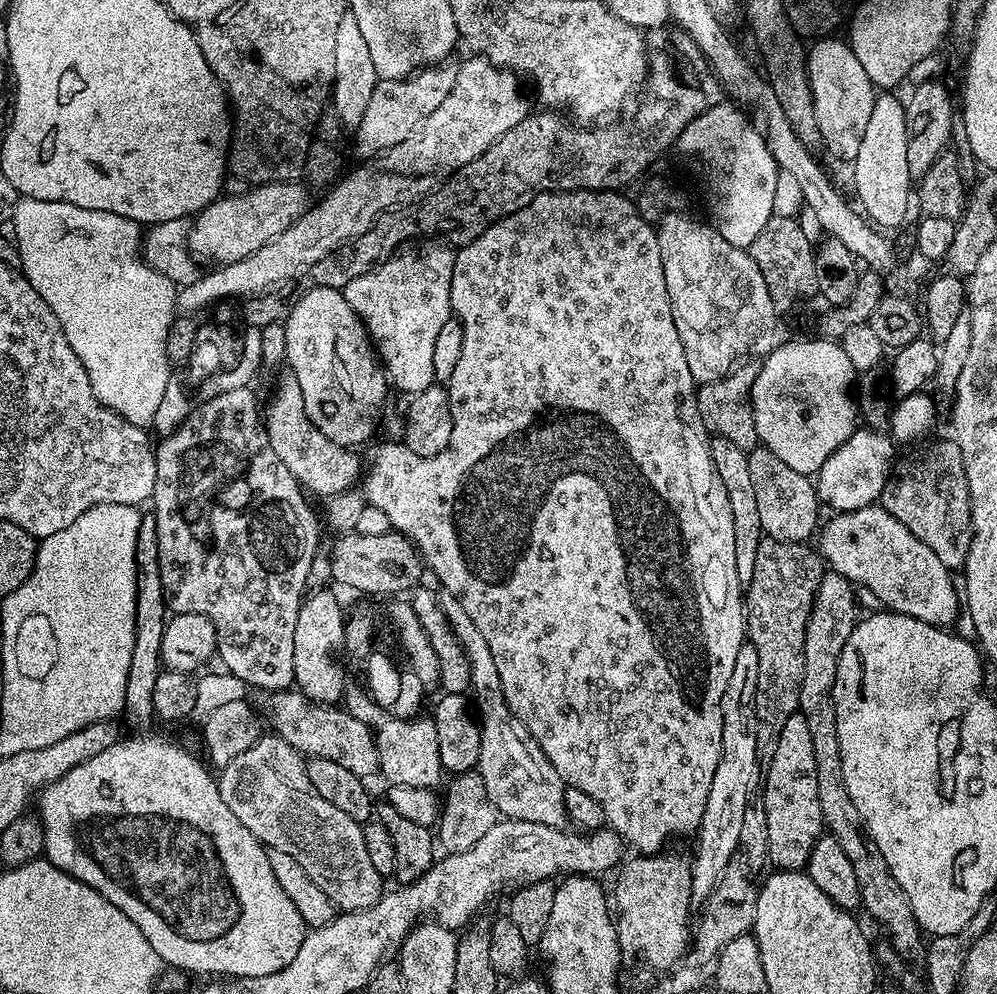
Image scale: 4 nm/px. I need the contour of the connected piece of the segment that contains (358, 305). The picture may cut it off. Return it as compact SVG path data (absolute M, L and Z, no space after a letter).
M424 238L393 252L392 257L373 272L354 278L354 282L342 290L346 302L350 302L354 314L364 323L395 391L397 388L400 392L415 394L426 390L436 380L434 342L442 326L454 316L450 286L455 261L456 252L447 243Z

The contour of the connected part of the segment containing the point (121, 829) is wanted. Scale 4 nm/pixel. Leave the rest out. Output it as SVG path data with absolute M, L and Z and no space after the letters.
M136 736L133 740L117 740L114 746L110 746L110 750L102 750L102 754L74 766L74 770L40 789L38 819L44 827L43 855L54 866L58 866L58 870L98 890L102 898L118 906L118 910L122 910L122 914L126 914L126 918L130 918L130 922L134 922L134 926L138 926L138 930L146 934L146 942L154 946L154 954L158 954L158 958L169 969L179 970L185 974L197 972L200 976L208 975L208 978L269 976L282 970L282 966L290 966L290 962L294 962L298 946L302 946L304 941L306 925L302 922L302 914L298 914L297 908L294 907L294 902L290 902L290 897L282 891L282 886L278 886L274 870L270 870L269 849L261 844L257 836L250 834L250 830L246 830L246 826L238 822L230 806L222 802L217 777L213 773L211 776L204 769L205 761L201 760L191 756L182 745L175 744L164 736Z

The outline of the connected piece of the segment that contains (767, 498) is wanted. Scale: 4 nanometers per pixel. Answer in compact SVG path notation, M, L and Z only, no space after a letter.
M757 446L748 453L750 478L754 485L754 498L758 501L758 518L762 518L762 533L769 540L802 544L817 535L821 523L822 505L816 497L816 485L811 479L791 466L786 466L778 454Z

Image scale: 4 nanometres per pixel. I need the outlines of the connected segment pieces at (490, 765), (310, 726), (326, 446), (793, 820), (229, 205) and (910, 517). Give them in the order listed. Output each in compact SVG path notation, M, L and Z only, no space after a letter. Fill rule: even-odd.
M441 591L438 599L452 633L458 638L464 653L468 655L470 696L474 701L481 727L478 774L486 786L490 802L501 817L564 828L569 823L564 809L565 782L558 774L558 770L554 770L544 751L521 728L520 723L512 716L512 711L506 706L502 682L498 678L498 666L494 666L494 654L490 654L490 645L487 644L486 638L482 638L478 626L470 622L470 614L462 610L456 597L449 592Z
M281 690L279 692L267 693L268 701L264 704L263 715L266 717L268 724L275 735L280 736L296 752L303 754L305 757L316 757L318 759L329 759L341 766L346 766L347 770L352 770L354 774L363 778L376 776L380 767L378 750L376 749L376 737L372 734L372 729L363 724L357 716L352 715L351 711L345 710L340 706L329 706L318 704L315 700L306 698L298 690Z
M284 370L276 389L272 392L272 401L266 404L262 412L264 429L268 431L270 446L274 446L274 454L286 462L286 470L294 474L300 487L313 497L327 498L347 492L360 476L360 460L351 447L334 442L314 426L302 402L302 386L298 386L298 378L290 370Z
M799 714L786 718L774 758L762 776L762 803L766 810L767 863L776 870L799 872L807 869L814 842L825 831L822 806L818 806L818 778L814 764L814 742L806 718Z
M287 180L273 184L257 184L241 196L221 195L213 204L207 204L196 213L192 233L188 235L188 248L197 261L208 266L219 266L238 262L246 254L254 254L266 242L278 238L286 226L294 226L310 207L308 192L303 183ZM205 260L205 261L204 261Z
M951 438L929 439L921 443L917 452L895 461L888 481L879 498L879 505L886 509L914 538L926 542L934 554L938 554L948 569L963 569L967 548L972 538L970 490L966 482L966 466L962 462L962 450L958 450Z

